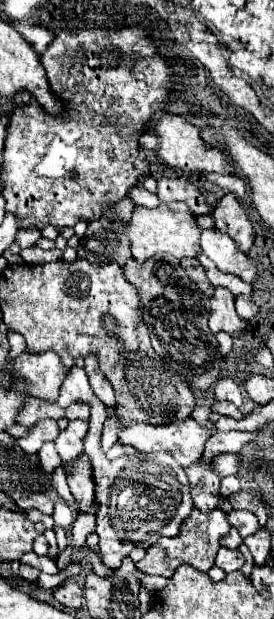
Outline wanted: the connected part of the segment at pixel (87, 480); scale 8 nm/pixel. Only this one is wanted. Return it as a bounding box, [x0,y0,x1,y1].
[63,454,95,512]

